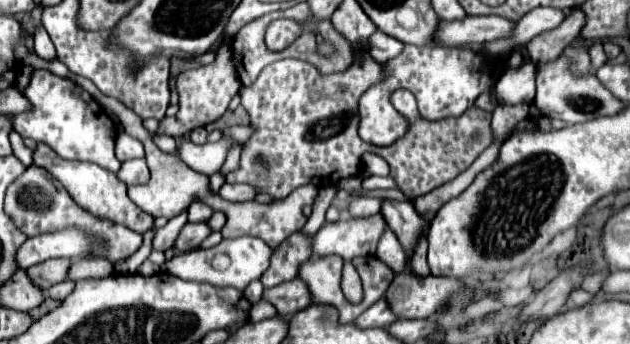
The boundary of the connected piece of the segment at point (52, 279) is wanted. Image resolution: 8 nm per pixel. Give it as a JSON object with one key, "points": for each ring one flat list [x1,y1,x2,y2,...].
{"points":[[49,259,45,263,29,267,27,277,39,289,49,291,49,287,53,287,55,283,61,283,67,277,69,267,71,267,71,259]]}

